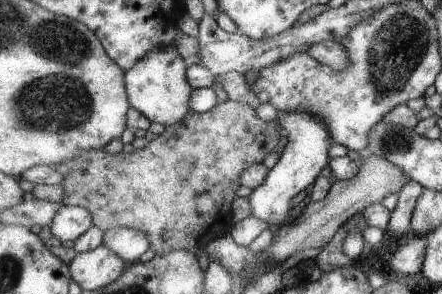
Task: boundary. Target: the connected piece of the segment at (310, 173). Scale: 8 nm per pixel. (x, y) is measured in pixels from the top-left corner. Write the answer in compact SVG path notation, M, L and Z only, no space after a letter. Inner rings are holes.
M287 111L277 120L284 131L285 141L280 149L278 165L267 175L265 183L253 190L249 196L251 201L251 217L257 217L261 221L267 221L272 229L279 228L291 207L291 201L301 191L307 189L311 183L320 178L321 171L330 166L329 149L333 147L332 139L329 139L329 129L321 119L305 113L305 111Z

